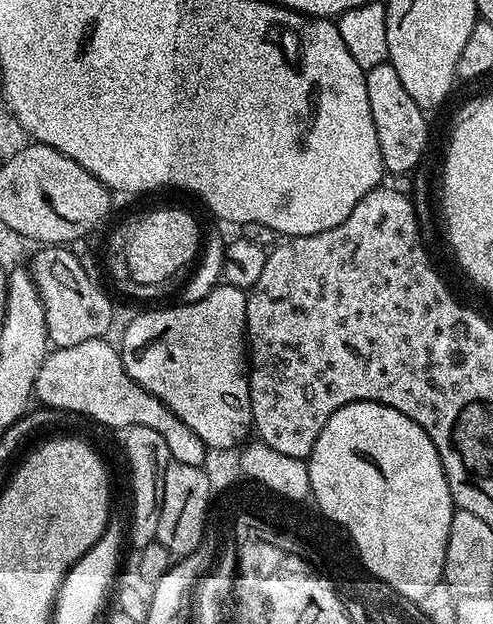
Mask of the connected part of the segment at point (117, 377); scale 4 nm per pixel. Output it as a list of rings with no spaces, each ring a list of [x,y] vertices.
[[[103,337],[92,341],[80,341],[80,345],[68,345],[51,350],[42,363],[40,373],[36,377],[34,393],[39,404],[47,408],[58,408],[65,413],[75,411],[78,415],[87,415],[106,427],[135,427],[144,425],[148,429],[156,429],[160,437],[164,437],[170,450],[170,458],[184,465],[202,467],[206,462],[208,448],[205,443],[172,413],[148,389],[141,387],[128,373],[122,364],[122,357],[117,346]]]

